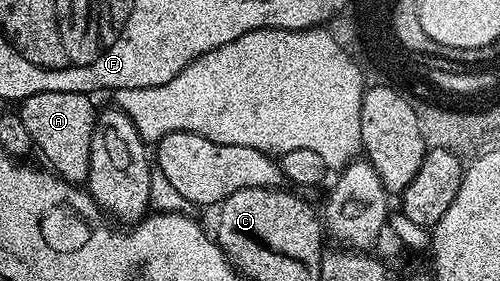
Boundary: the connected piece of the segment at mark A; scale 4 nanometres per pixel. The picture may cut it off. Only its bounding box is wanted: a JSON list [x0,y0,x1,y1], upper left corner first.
[18,90,98,183]

